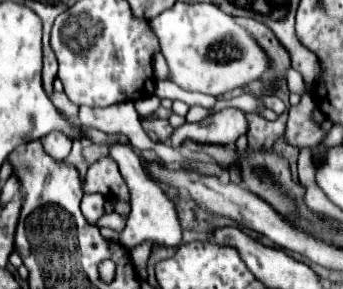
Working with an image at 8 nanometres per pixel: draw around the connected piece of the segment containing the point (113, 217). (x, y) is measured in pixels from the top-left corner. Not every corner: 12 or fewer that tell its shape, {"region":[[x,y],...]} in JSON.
{"region":[[106,213],[98,221],[98,227],[110,227],[122,233],[126,227],[126,215]]}

